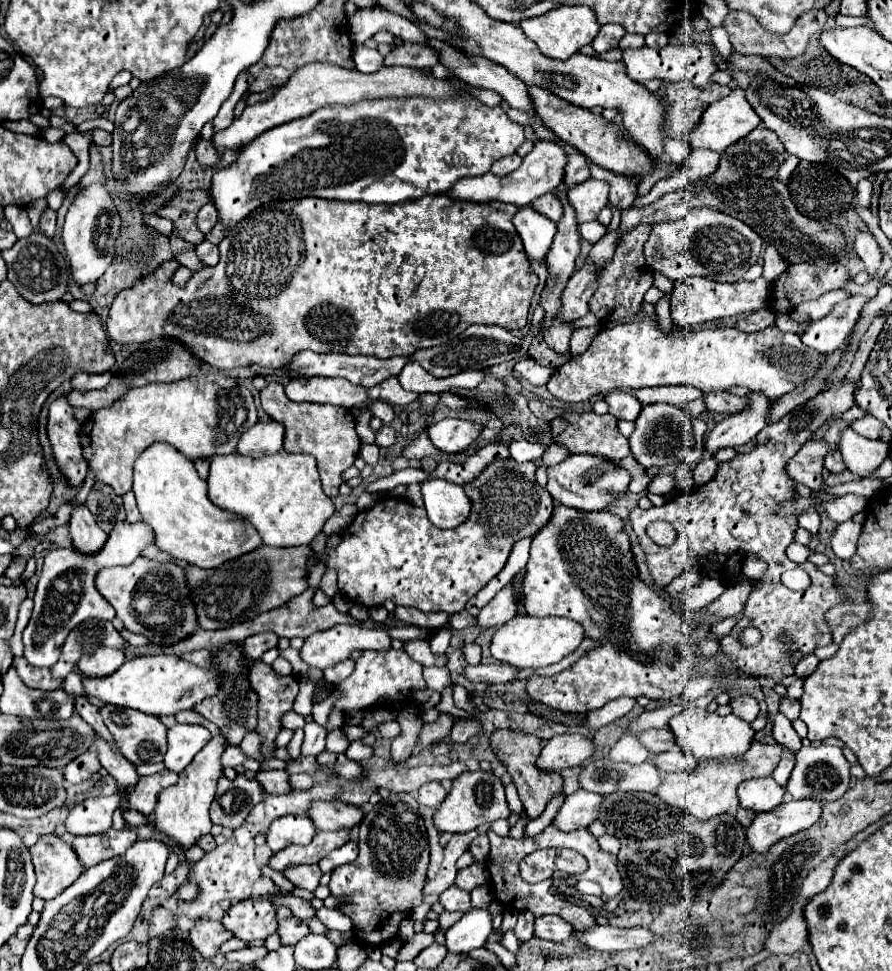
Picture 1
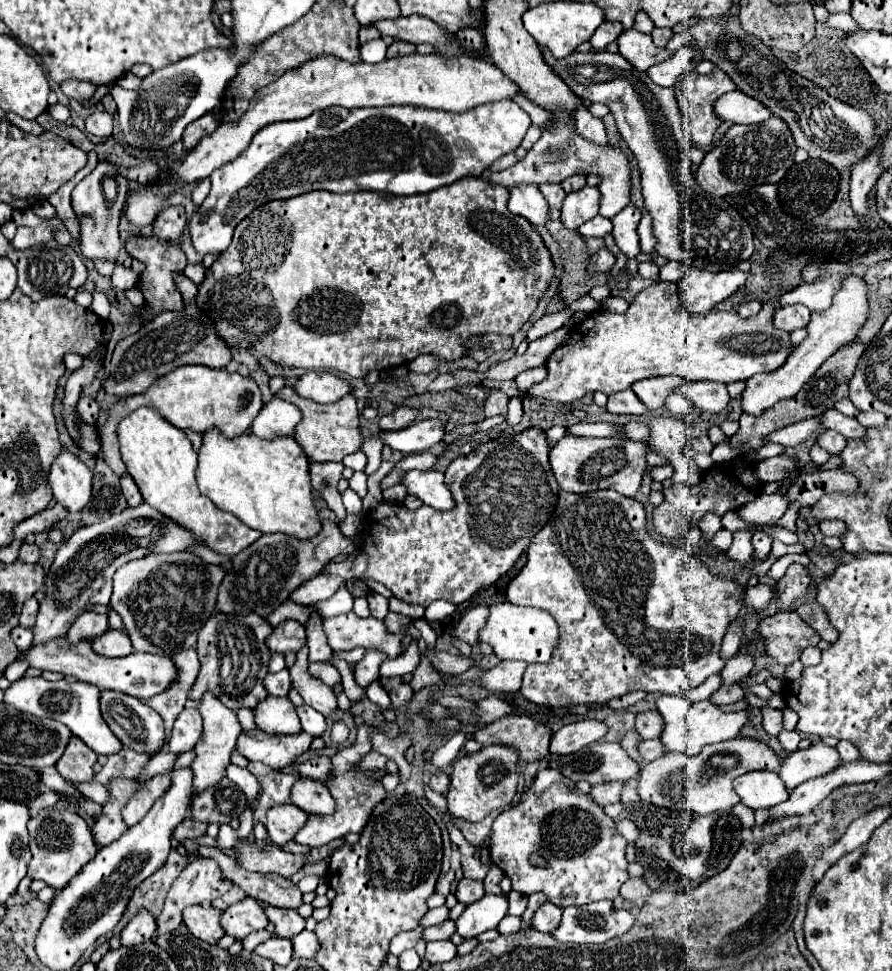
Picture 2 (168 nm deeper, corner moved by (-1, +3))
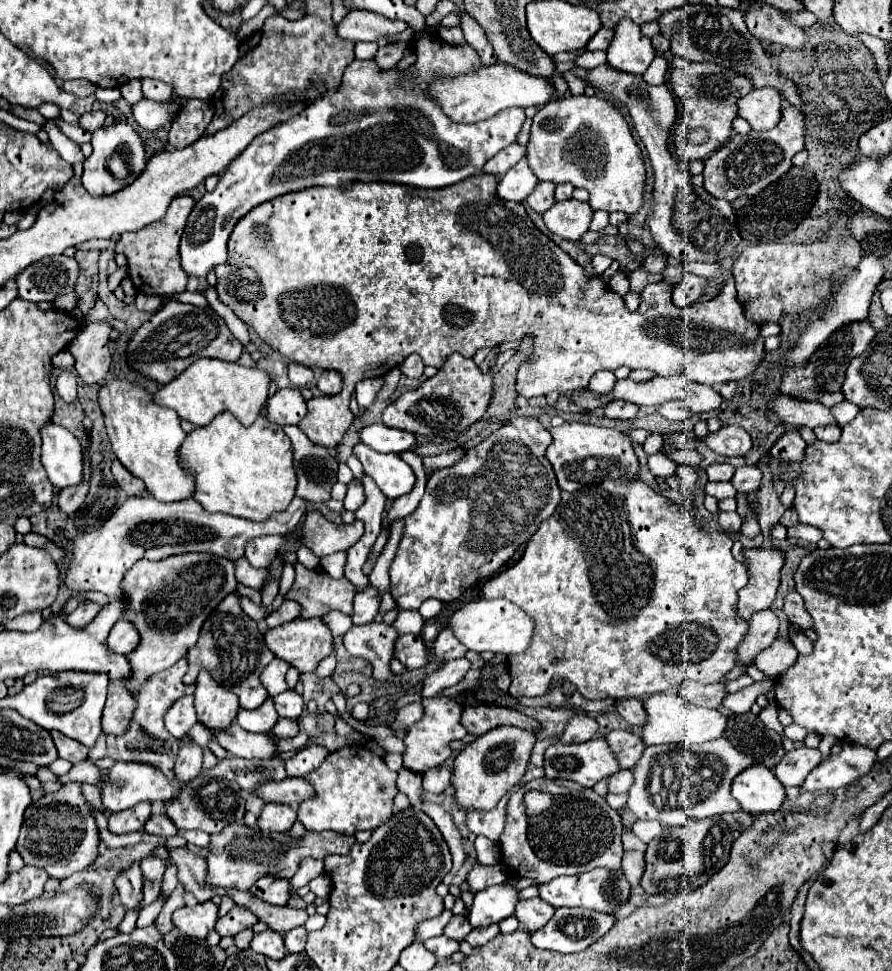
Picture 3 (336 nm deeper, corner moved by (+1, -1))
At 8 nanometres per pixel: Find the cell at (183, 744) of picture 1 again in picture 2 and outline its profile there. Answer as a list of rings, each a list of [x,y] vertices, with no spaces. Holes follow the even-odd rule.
[[[184,708],[174,722],[168,748],[170,752],[188,752],[194,748],[200,736],[202,736],[202,718],[198,710]]]

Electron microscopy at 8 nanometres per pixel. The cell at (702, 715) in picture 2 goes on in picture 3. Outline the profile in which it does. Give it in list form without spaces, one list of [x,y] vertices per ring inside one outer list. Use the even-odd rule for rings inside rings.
[[[652,694],[650,698],[644,700],[644,710],[648,714],[648,720],[642,728],[642,740],[646,746],[656,746],[656,744],[694,746],[694,744],[710,742],[720,738],[728,724],[728,718],[722,716],[718,710],[694,706],[682,696],[674,696],[674,694]]]

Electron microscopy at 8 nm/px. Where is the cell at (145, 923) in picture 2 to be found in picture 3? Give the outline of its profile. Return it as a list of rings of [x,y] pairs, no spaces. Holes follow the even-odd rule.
[[[134,864],[130,870],[122,872],[116,880],[116,888],[118,888],[118,894],[120,894],[122,906],[126,910],[140,910],[140,902],[144,898],[140,866]]]

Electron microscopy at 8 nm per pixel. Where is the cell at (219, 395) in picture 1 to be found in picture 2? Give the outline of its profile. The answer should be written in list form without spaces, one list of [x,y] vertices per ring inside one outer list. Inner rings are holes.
[[[192,364],[192,366],[182,366],[182,368],[176,368],[176,370],[168,372],[156,384],[152,384],[144,394],[128,396],[122,402],[118,402],[110,410],[106,424],[102,428],[98,428],[104,458],[106,458],[108,466],[118,476],[126,474],[126,466],[124,466],[124,462],[120,458],[120,452],[118,452],[116,426],[124,416],[128,416],[130,412],[134,412],[140,406],[158,408],[160,414],[180,430],[190,428],[190,430],[196,430],[196,432],[206,432],[208,428],[216,426],[228,438],[234,438],[234,436],[240,436],[240,434],[248,432],[250,422],[258,416],[258,412],[262,408],[262,394],[260,394],[258,384],[252,378],[242,376],[238,372],[228,372],[226,368],[208,368],[208,366]]]

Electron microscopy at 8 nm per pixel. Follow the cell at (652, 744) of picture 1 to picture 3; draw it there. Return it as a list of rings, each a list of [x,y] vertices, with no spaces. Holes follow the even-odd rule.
[[[634,698],[620,700],[618,702],[618,712],[636,730],[640,730],[644,726],[644,722],[646,722],[646,710],[644,710],[644,706],[642,706],[642,702],[638,702]]]

